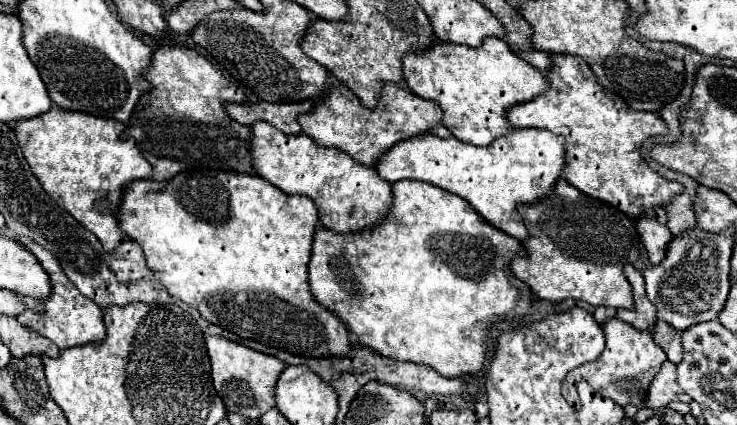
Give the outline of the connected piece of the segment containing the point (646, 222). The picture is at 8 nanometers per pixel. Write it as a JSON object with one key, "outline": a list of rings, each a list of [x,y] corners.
{"outline":[[[647,214],[647,216],[637,218],[637,232],[639,232],[641,244],[647,250],[649,262],[659,264],[663,260],[663,256],[665,256],[669,240],[673,238],[669,228],[665,224],[661,224],[655,216]]]}

